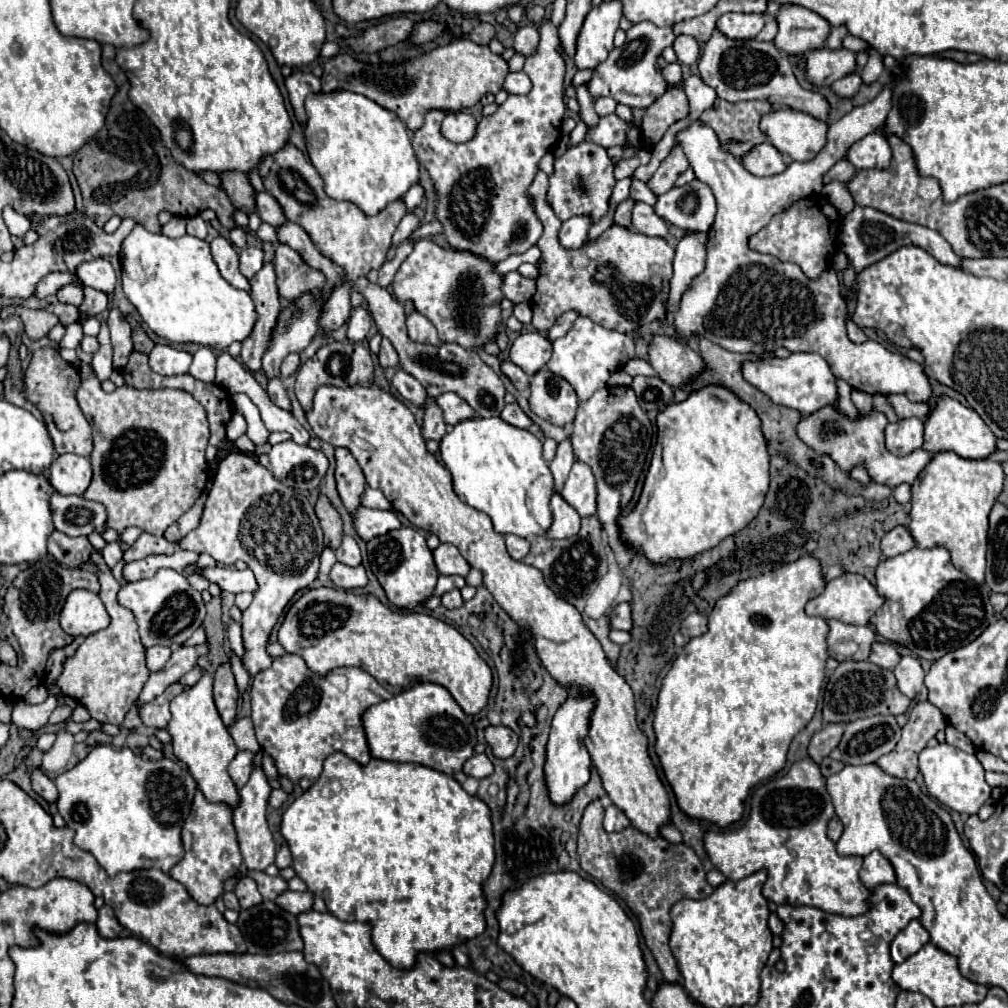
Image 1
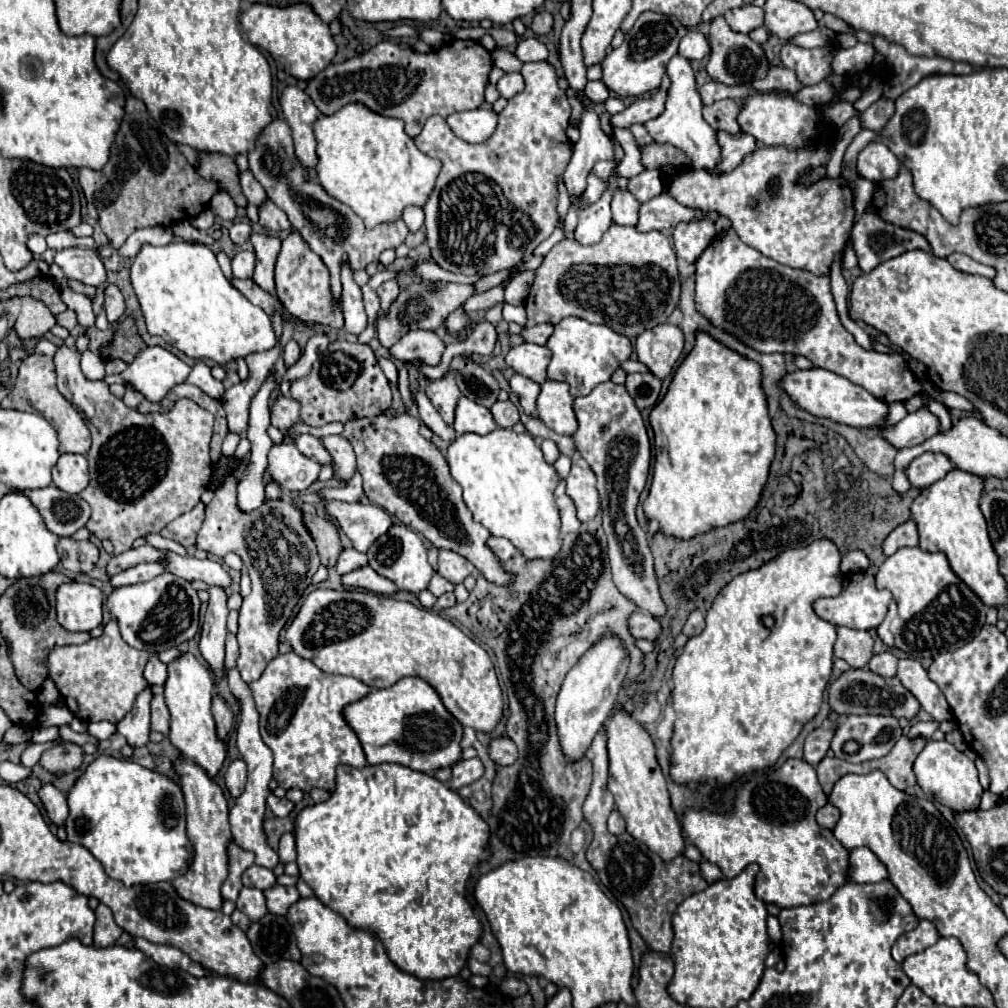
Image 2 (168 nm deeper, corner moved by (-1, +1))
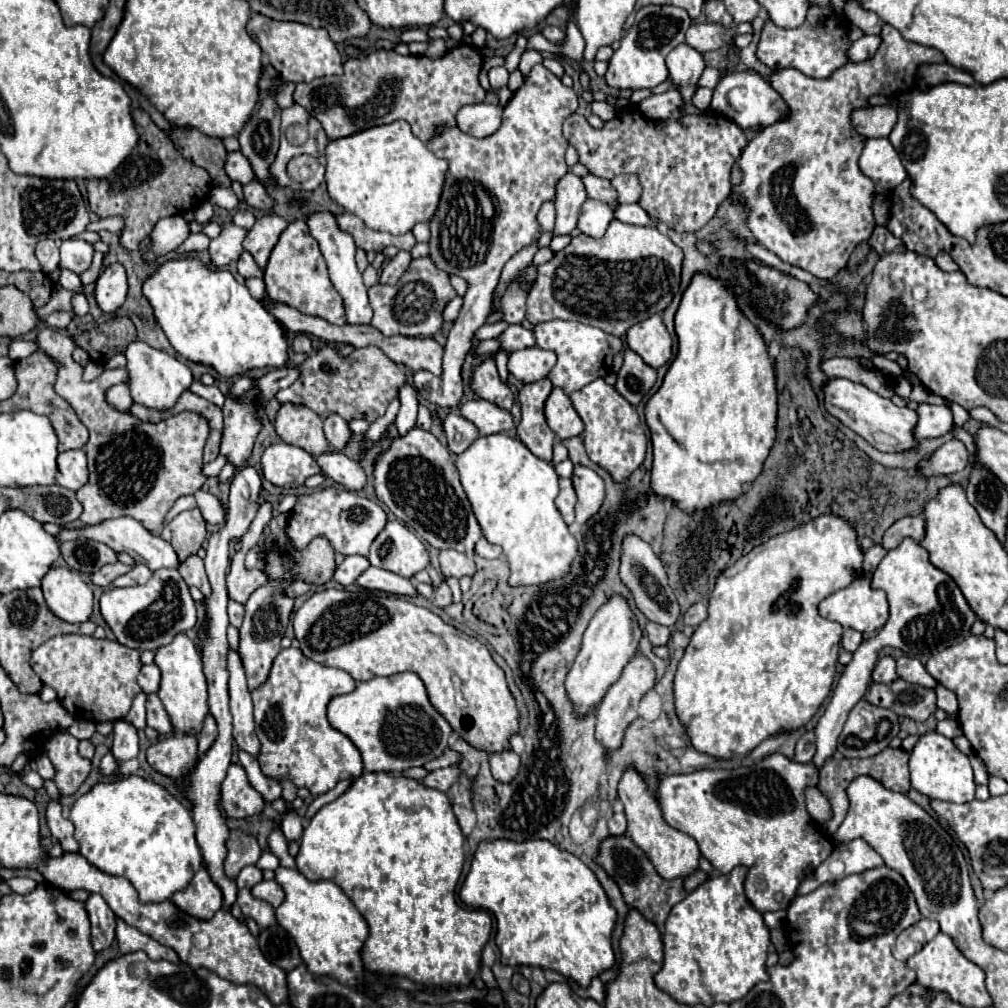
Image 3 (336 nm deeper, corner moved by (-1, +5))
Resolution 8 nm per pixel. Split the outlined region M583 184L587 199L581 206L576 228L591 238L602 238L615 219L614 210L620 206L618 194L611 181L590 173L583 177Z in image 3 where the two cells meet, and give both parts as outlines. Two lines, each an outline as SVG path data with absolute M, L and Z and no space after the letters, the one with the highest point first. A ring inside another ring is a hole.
M589 173L589 175L583 177L583 184L587 198L602 202L602 204L609 206L611 210L617 210L617 207L620 206L618 194L615 187L611 185L611 181Z
M587 198L581 206L576 228L591 238L602 238L613 219L615 219L614 210L602 202Z

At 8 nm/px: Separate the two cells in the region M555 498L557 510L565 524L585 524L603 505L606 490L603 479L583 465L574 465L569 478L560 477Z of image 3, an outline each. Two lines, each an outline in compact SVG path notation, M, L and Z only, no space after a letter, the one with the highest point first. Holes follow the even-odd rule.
M574 465L570 477L577 495L574 508L575 524L585 524L603 505L606 494L605 485L595 471L583 465Z
M560 477L558 480L559 492L555 498L557 510L561 514L565 524L570 527L575 526L575 512L574 508L577 503L577 495L572 486L571 477Z

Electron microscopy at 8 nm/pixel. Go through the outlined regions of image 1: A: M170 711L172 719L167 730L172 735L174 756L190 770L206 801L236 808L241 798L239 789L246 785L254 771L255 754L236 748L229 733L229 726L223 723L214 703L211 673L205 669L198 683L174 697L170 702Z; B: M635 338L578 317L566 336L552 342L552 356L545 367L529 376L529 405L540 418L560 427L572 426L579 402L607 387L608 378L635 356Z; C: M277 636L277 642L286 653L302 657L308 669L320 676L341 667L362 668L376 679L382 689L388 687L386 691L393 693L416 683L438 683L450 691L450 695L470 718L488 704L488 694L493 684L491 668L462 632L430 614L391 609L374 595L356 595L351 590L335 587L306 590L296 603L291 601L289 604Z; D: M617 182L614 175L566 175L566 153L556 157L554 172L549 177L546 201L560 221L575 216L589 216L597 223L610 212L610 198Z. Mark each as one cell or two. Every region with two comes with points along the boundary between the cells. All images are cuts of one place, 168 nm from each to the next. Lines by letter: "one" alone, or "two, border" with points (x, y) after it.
A: two, border (238, 750), (227, 766), (227, 773), (238, 790)
B: two, border (545, 367), (561, 376), (571, 386), (579, 401)
C: one
D: one

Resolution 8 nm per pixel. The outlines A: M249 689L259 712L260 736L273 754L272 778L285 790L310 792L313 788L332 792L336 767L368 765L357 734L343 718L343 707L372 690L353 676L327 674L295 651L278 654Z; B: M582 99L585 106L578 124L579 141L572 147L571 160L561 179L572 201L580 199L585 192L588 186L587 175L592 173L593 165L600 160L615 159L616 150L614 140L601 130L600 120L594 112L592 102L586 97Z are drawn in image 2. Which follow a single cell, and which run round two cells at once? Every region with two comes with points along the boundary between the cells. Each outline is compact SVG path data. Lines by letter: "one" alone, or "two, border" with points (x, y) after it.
A: one
B: one

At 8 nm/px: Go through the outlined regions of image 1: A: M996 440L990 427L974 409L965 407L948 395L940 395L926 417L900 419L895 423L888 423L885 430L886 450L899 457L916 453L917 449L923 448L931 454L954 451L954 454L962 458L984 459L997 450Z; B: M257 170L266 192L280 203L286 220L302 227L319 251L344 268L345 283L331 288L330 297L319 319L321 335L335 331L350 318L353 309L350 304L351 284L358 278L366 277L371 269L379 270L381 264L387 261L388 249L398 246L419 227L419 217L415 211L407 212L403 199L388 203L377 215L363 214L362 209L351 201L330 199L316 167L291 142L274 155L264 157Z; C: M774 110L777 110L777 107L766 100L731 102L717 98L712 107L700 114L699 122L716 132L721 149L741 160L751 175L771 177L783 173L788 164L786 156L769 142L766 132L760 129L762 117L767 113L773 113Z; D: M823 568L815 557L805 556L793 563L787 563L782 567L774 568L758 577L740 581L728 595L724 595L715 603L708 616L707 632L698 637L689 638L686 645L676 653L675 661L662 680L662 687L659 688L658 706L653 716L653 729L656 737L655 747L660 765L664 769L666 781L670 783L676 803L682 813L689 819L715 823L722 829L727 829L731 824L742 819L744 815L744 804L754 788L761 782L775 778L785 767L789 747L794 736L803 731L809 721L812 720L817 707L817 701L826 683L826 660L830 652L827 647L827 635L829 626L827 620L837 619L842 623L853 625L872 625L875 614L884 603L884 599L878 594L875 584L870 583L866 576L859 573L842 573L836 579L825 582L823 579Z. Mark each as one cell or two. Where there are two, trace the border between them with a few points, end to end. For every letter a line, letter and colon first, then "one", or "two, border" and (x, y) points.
A: two, border (921, 418), (923, 423), (923, 447)
B: two, border (407, 212), (399, 220), (391, 236), (392, 245)
C: two, border (768, 142), (762, 142), (754, 146), (740, 159)
D: two, border (826, 582), (823, 590), (804, 606), (806, 614), (822, 616), (826, 620)

